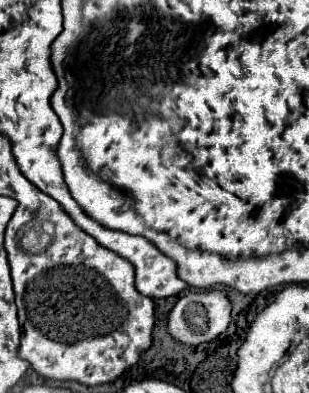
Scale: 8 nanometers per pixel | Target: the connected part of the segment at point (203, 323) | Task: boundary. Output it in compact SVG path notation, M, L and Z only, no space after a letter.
M201 291L201 293L187 293L183 295L175 307L167 315L167 333L183 343L197 347L221 335L231 321L231 303L223 291Z

